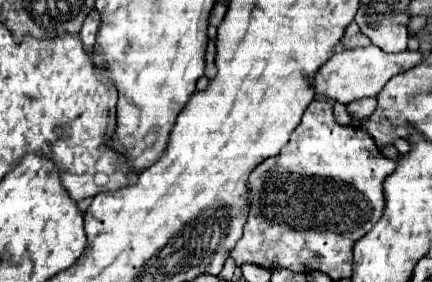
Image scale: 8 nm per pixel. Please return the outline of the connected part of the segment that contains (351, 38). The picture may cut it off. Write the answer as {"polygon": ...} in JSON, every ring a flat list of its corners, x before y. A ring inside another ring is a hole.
{"polygon":[[351,22,345,30,345,36,341,38,343,46,367,46,367,36,361,34,357,22]]}

